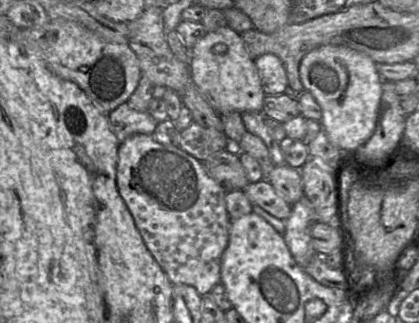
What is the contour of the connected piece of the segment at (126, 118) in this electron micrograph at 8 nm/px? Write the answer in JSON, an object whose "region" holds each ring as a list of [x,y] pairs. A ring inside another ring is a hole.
{"region":[[[128,102],[119,105],[107,116],[119,143],[134,134],[152,134],[159,124],[148,111],[137,111]]]}

